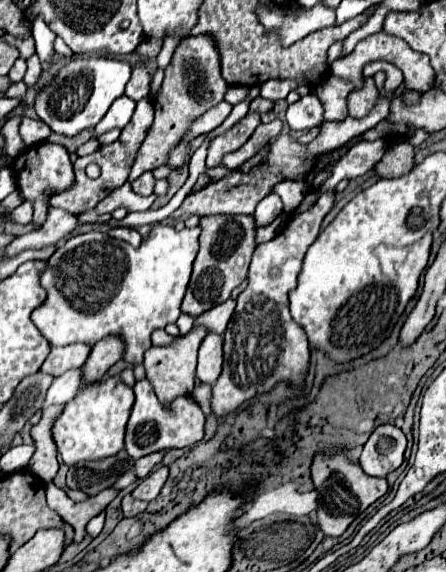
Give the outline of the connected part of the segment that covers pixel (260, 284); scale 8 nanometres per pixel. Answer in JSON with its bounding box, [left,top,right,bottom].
[210,138,388,418]

